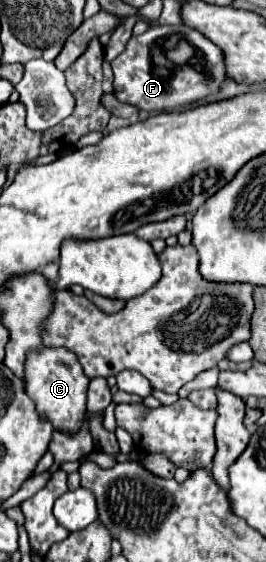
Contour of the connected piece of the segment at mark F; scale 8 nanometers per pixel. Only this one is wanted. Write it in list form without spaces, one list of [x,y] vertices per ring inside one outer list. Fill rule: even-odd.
[[[185,24],[153,26],[139,36],[131,36],[125,50],[111,62],[111,66],[113,66],[115,98],[145,112],[165,112],[165,110],[183,108],[209,94],[217,94],[221,82],[227,80],[223,50],[217,44],[213,44],[209,38],[205,38],[199,30],[189,28]],[[171,34],[181,34],[195,48],[193,58],[181,66],[177,64],[173,66],[173,62],[167,56],[163,56],[161,50],[157,52],[157,40]]]

